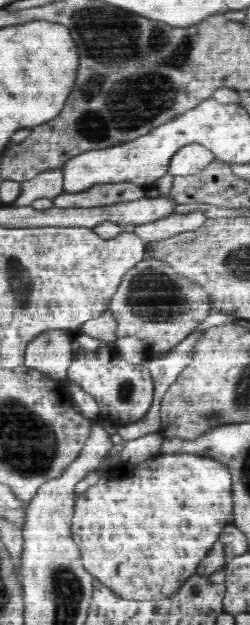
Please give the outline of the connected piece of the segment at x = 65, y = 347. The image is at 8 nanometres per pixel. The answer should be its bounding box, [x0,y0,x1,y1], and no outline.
[24,330,76,379]

